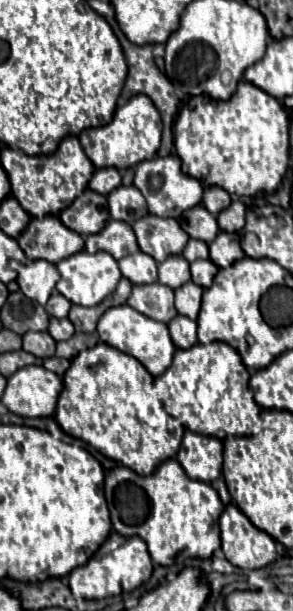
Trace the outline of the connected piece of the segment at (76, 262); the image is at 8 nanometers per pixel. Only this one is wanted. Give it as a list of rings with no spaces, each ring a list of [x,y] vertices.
[[[82,250],[82,252],[76,252],[76,254],[72,254],[70,258],[58,262],[56,268],[58,268],[58,272],[60,272],[60,280],[58,280],[58,284],[56,284],[56,290],[58,290],[62,296],[66,296],[72,304],[86,306],[86,308],[88,308],[88,306],[96,306],[96,304],[100,304],[106,296],[110,296],[110,294],[116,290],[116,286],[118,286],[118,282],[120,282],[120,278],[122,278],[122,274],[120,274],[120,270],[118,270],[118,262],[116,262],[108,252],[88,254],[86,250]]]

